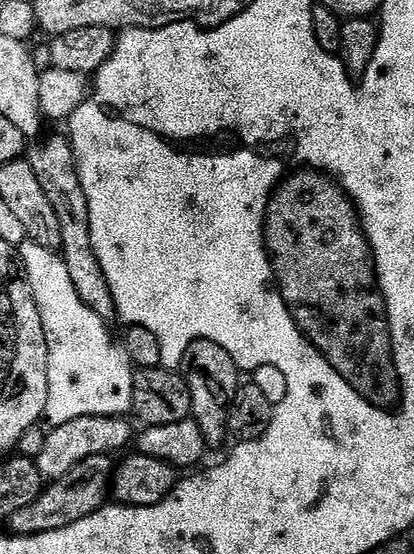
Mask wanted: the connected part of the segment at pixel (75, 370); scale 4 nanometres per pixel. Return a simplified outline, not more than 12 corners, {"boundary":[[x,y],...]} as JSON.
{"boundary":[[59,251],[18,263],[48,343],[56,424],[132,411],[128,356]]}

